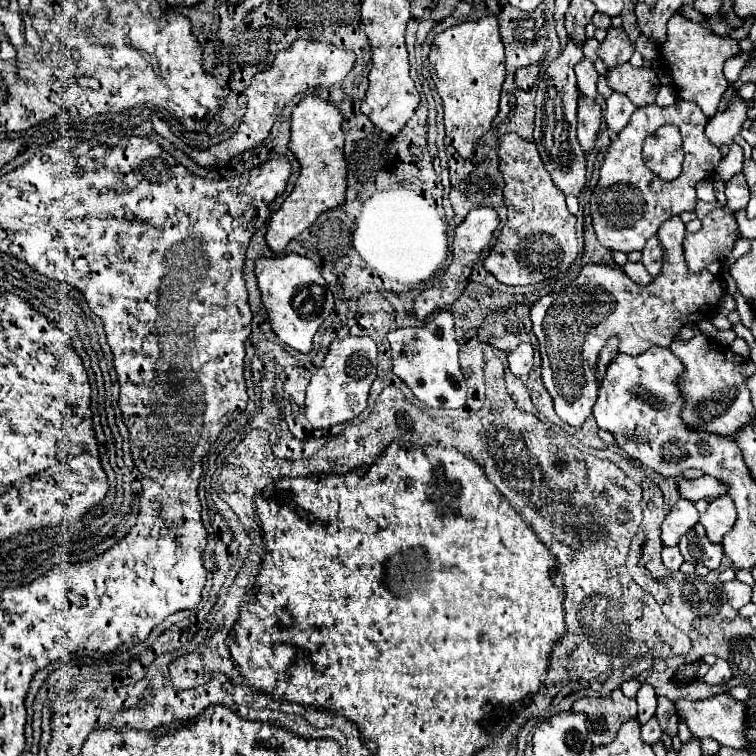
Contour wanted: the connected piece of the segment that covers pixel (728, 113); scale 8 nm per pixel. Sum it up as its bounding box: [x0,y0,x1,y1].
[706,93,752,147]

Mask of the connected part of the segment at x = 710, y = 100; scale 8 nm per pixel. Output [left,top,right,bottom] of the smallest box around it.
[660,13,740,117]

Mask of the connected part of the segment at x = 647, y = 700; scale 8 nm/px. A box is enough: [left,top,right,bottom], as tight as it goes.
[636,683,656,725]

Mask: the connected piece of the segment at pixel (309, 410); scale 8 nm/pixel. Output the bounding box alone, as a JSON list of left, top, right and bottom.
[306,337,376,429]

